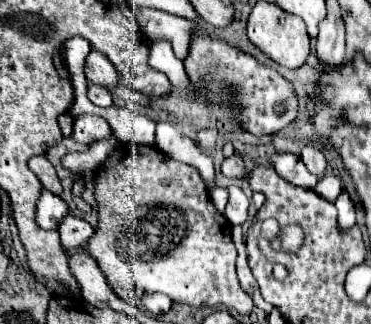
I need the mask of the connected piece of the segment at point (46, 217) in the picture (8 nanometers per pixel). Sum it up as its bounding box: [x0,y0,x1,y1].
[36,190,68,230]

